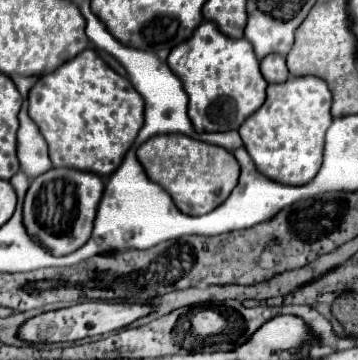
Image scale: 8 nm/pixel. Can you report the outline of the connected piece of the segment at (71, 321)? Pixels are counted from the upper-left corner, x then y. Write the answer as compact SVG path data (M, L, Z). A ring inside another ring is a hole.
M83 302L69 308L43 312L33 318L29 318L25 324L19 326L17 336L25 340L27 344L53 344L53 342L75 342L89 336L101 336L107 332L121 330L135 322L137 318L151 312L151 306L139 306L139 304L107 304L107 302Z

